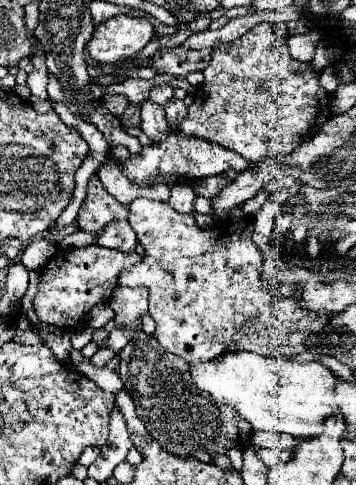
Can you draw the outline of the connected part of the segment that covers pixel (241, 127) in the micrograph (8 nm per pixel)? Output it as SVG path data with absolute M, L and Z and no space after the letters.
M271 23L257 24L253 30L233 42L227 52L213 52L209 66L205 68L205 86L197 88L195 102L187 108L185 118L177 124L187 136L197 136L209 142L217 142L229 150L235 150L249 162L263 158L279 158L297 150L333 116L333 96L319 84L321 72L313 68L313 62L299 62L289 56L285 42L273 38Z

